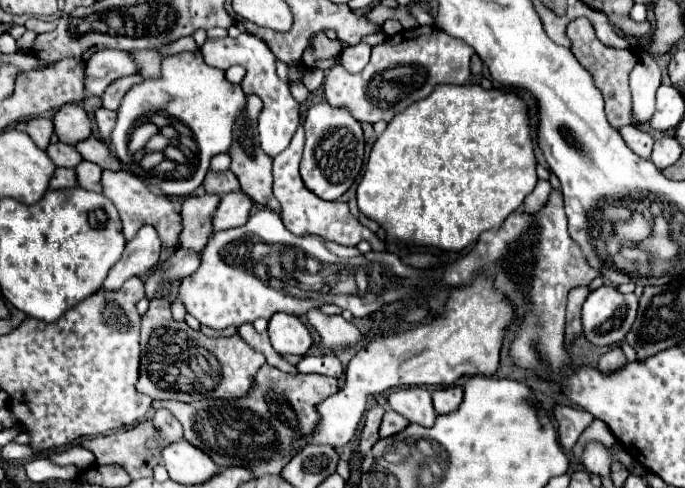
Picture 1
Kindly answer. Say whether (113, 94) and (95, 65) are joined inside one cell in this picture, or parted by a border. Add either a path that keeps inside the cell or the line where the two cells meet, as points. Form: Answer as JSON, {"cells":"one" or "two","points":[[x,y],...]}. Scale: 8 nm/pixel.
{"cells":"two","points":[[101,96],[106,87],[116,79],[139,73]]}

